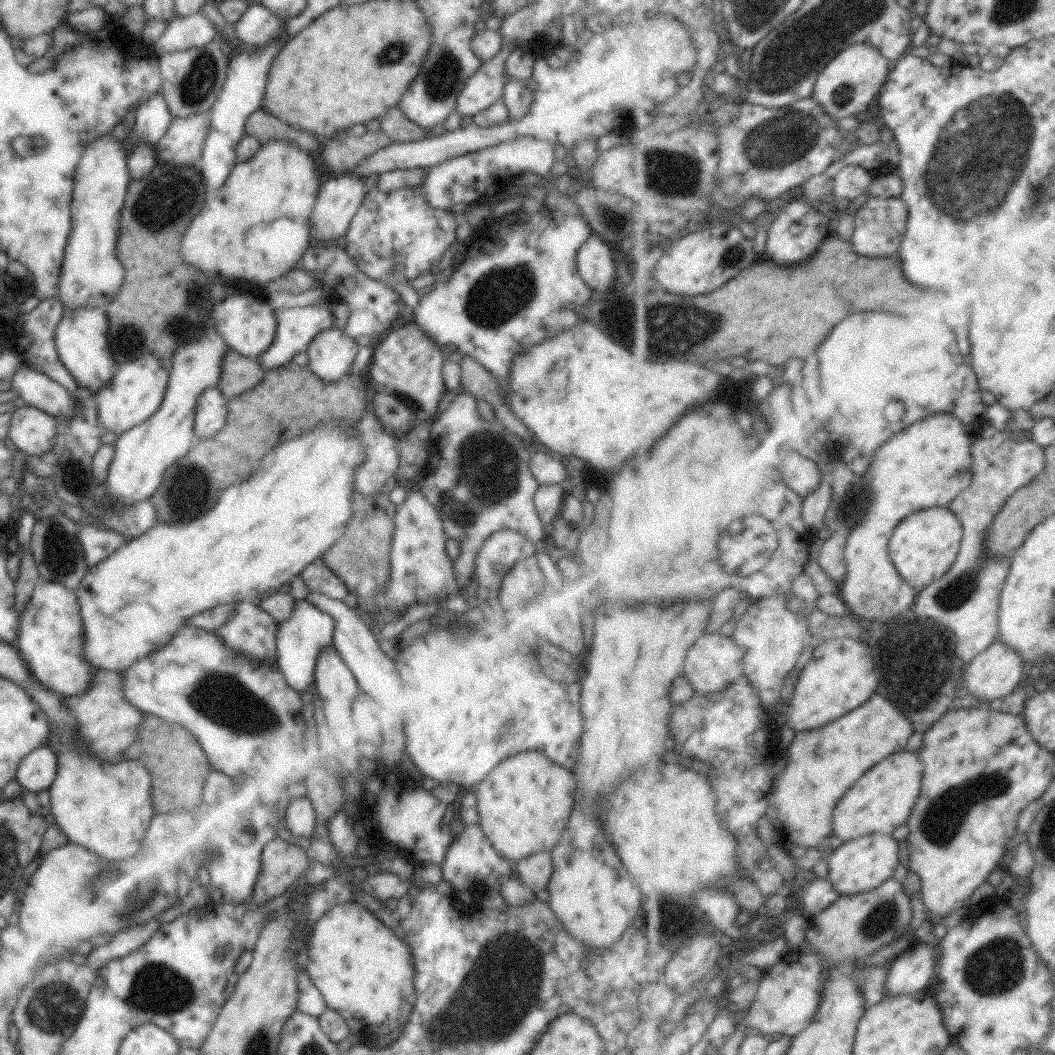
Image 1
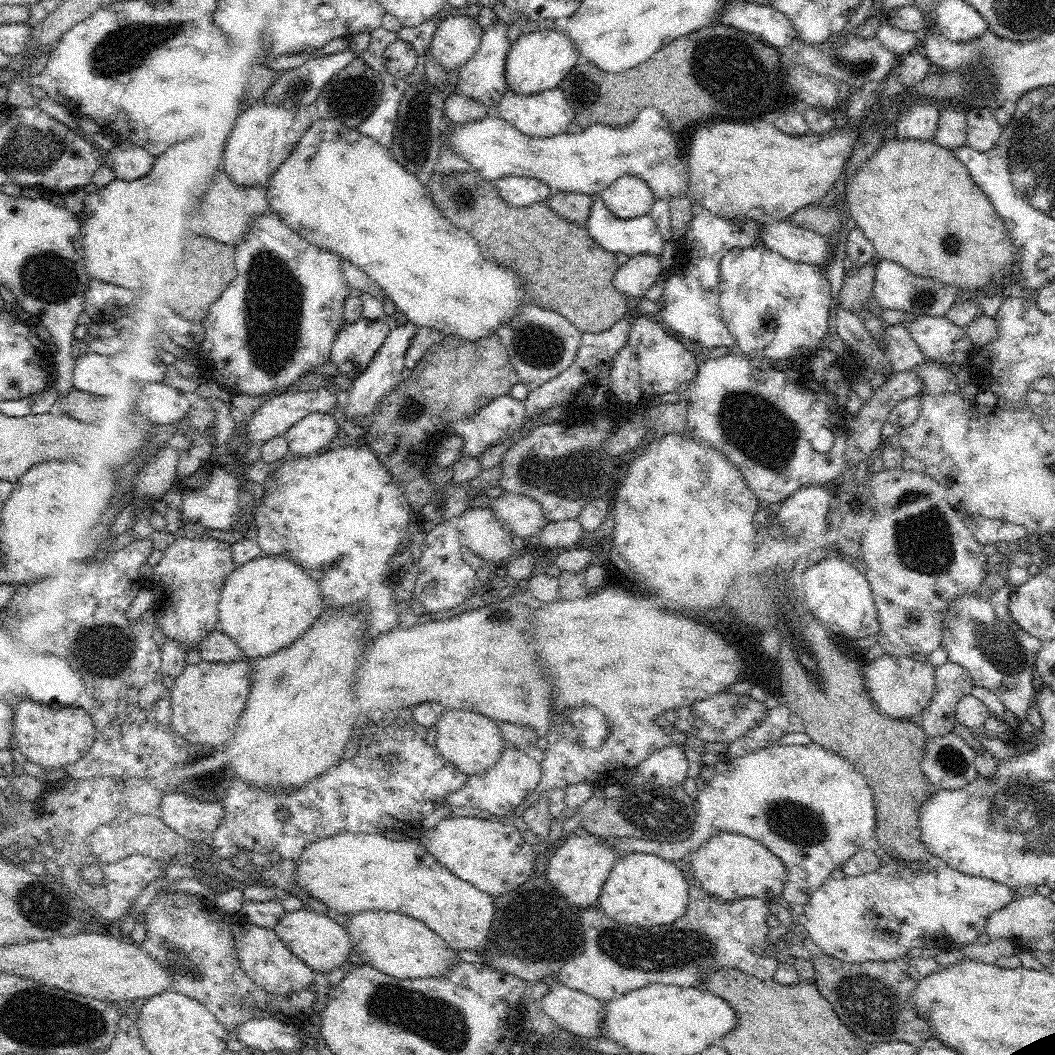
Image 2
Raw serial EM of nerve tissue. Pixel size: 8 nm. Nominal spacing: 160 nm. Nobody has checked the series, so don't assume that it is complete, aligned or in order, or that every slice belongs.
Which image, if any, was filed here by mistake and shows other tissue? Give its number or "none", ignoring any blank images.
none

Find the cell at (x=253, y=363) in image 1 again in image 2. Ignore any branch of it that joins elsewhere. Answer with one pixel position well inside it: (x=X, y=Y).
(x=574, y=207)

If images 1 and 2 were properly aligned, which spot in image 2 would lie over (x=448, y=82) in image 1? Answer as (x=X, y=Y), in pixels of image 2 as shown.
(x=928, y=297)

